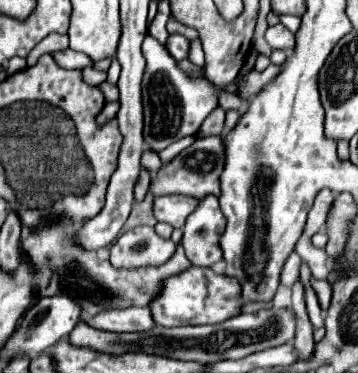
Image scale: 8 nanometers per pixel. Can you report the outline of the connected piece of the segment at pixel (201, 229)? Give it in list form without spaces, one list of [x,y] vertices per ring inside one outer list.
[[[208,194],[202,198],[184,224],[182,246],[194,266],[212,266],[222,260],[220,232],[224,232],[224,216],[218,198]]]

